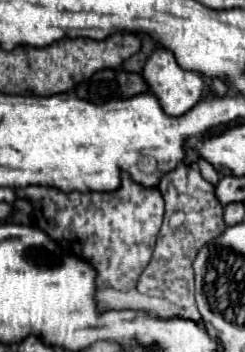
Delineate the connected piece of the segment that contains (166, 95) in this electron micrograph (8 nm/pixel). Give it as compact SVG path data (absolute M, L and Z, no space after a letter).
M156 49L148 57L142 77L158 97L162 109L172 117L184 115L204 97L202 75L180 69L168 49Z

